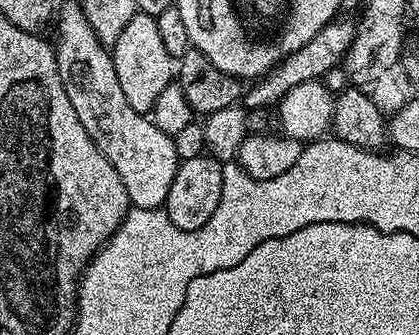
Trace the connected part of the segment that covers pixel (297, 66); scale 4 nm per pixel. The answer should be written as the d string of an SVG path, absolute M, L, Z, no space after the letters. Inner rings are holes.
M334 20L325 26L311 40L307 40L307 44L303 48L299 48L299 52L293 52L291 56L287 56L282 62L278 62L264 78L258 78L252 83L253 86L244 91L243 102L246 107L249 106L269 106L276 107L281 97L287 92L291 92L291 88L295 88L304 82L315 82L324 79L328 70L337 70L342 65L342 59L345 53L351 48L352 40L356 36L357 22L341 22L342 20Z

